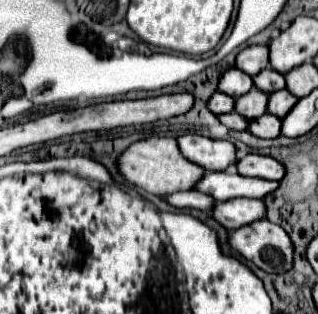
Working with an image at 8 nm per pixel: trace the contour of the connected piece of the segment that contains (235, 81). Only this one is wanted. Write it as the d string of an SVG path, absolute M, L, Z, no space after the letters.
M231 68L231 70L223 72L221 78L219 78L219 84L217 84L219 92L223 92L227 96L233 96L233 98L249 92L251 88L253 88L251 76L241 72L241 70L237 70L237 68Z

